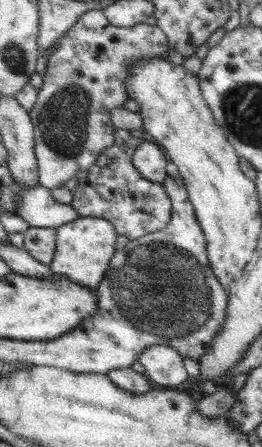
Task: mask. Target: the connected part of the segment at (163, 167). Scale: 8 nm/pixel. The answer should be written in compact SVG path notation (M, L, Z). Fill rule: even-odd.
M144 141L133 155L134 166L141 171L144 178L158 184L167 180L167 164L165 150L155 142Z

